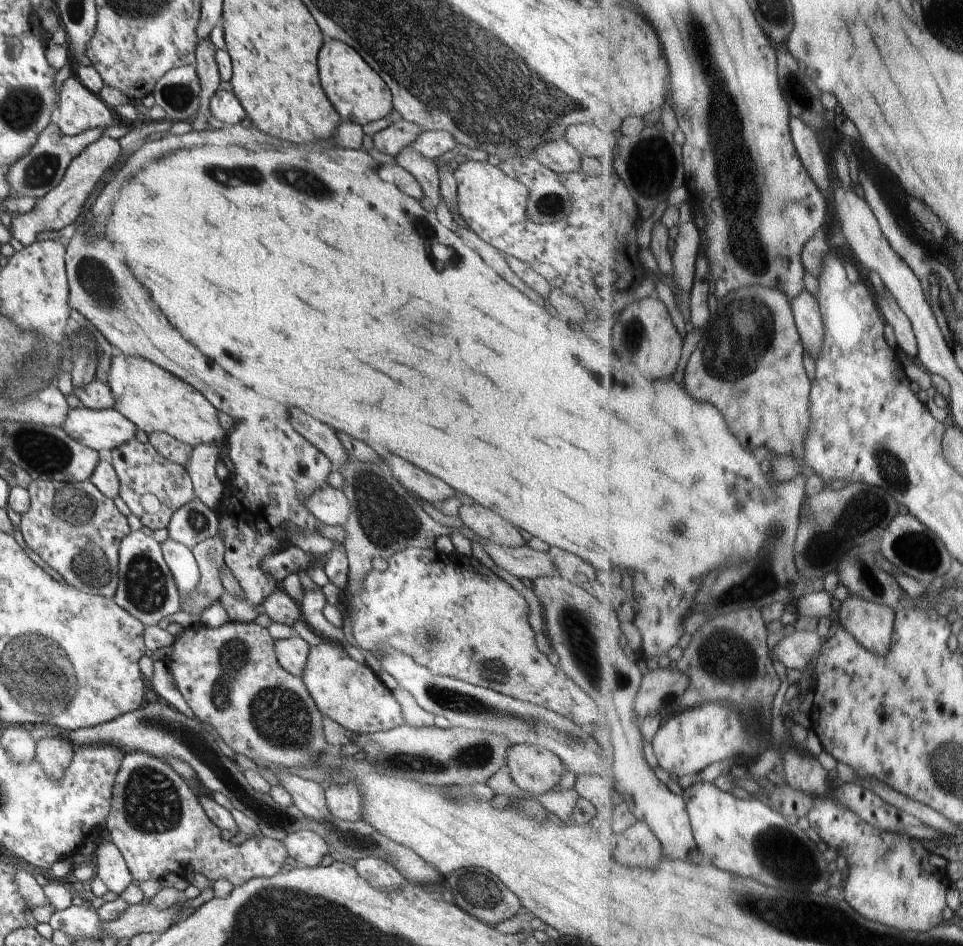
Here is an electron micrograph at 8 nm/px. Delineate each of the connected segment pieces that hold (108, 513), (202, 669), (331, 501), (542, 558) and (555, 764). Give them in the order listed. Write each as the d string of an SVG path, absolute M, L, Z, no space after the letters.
M32 479L27 489L31 504L28 512L21 516L18 528L28 548L36 552L52 570L56 570L70 587L77 588L84 594L112 599L117 589L120 543L131 531L127 517L118 511L112 499L104 496L93 485L91 479L86 479L82 484Z
M198 621L187 623L182 636L172 648L172 657L165 659L177 689L188 708L200 722L209 724L236 753L256 760L268 760L285 768L311 768L328 745L322 730L320 710L304 686L303 680L284 670L276 658L274 638L268 628L258 623L229 621L218 628L208 628Z
M329 484L322 486L320 492L310 494L304 500L304 506L314 514L322 524L344 526L350 516L350 500L340 489L334 489Z
M478 540L484 546L488 556L494 560L498 568L506 570L516 578L534 580L543 576L558 575L558 568L554 564L550 554L524 545L521 547L503 547L493 542Z
M513 746L507 755L510 781L533 796L548 794L558 787L566 771L558 755L538 746Z

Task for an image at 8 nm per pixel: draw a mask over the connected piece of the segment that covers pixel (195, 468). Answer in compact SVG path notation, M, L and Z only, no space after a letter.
M197 444L190 452L188 464L184 466L190 477L194 495L212 510L219 507L224 492L224 482L217 476L216 466L220 452L216 444Z

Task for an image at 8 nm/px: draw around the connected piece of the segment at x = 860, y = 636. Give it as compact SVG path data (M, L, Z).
M851 592L839 611L844 628L864 646L880 654L889 654L897 634L897 609Z

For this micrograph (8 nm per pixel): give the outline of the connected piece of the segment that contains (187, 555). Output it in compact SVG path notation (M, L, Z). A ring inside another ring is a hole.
M170 538L161 543L161 549L178 587L180 598L192 596L200 580L200 571L193 555L194 551Z

